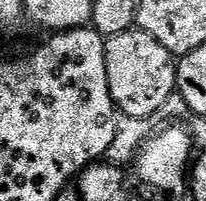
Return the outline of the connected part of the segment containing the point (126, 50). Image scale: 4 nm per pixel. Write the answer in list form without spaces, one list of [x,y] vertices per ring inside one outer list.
[[[139,28],[111,36],[105,40],[105,55],[111,100],[120,113],[149,118],[159,112],[159,108],[176,91],[178,59],[167,52],[167,48],[163,48],[163,44],[155,40],[155,36],[147,36],[147,32]]]

